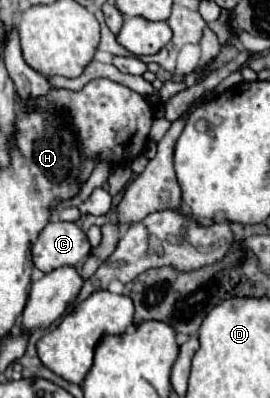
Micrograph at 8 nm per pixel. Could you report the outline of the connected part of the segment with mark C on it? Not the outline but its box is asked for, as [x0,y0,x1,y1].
[32,223,90,273]

